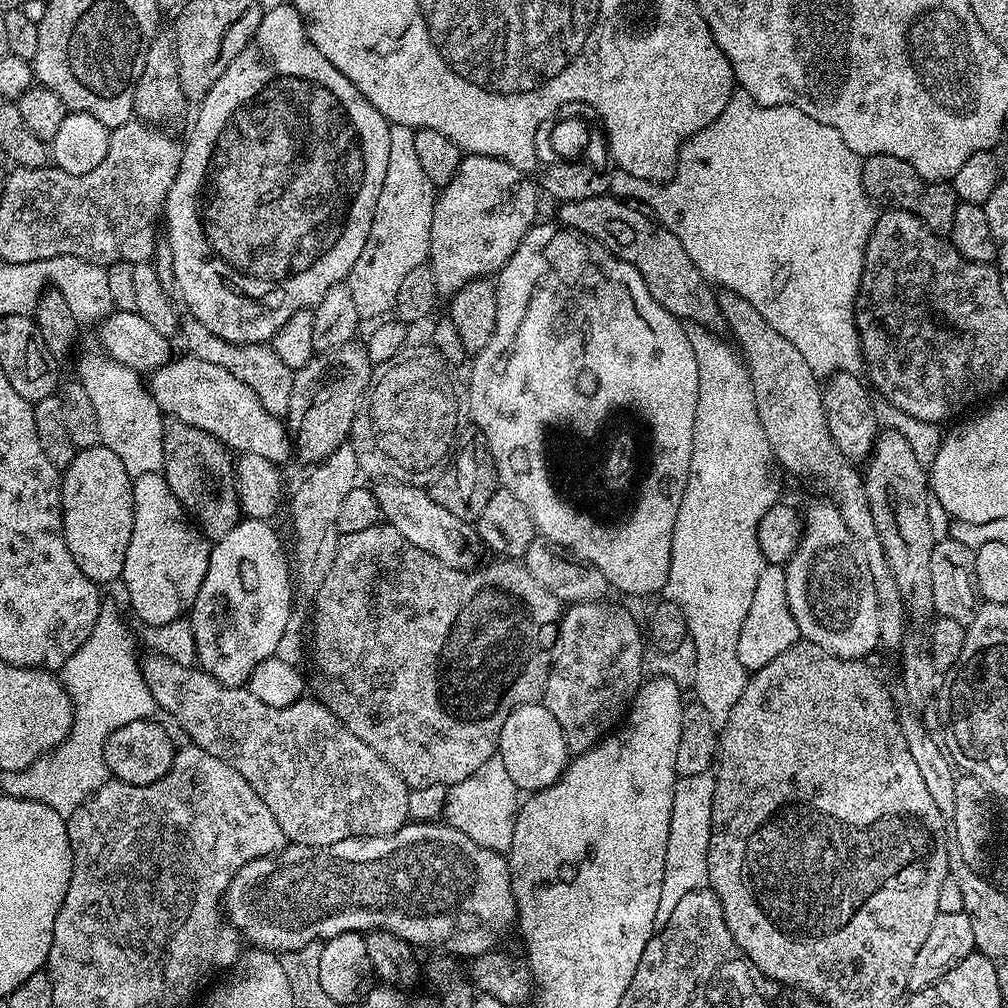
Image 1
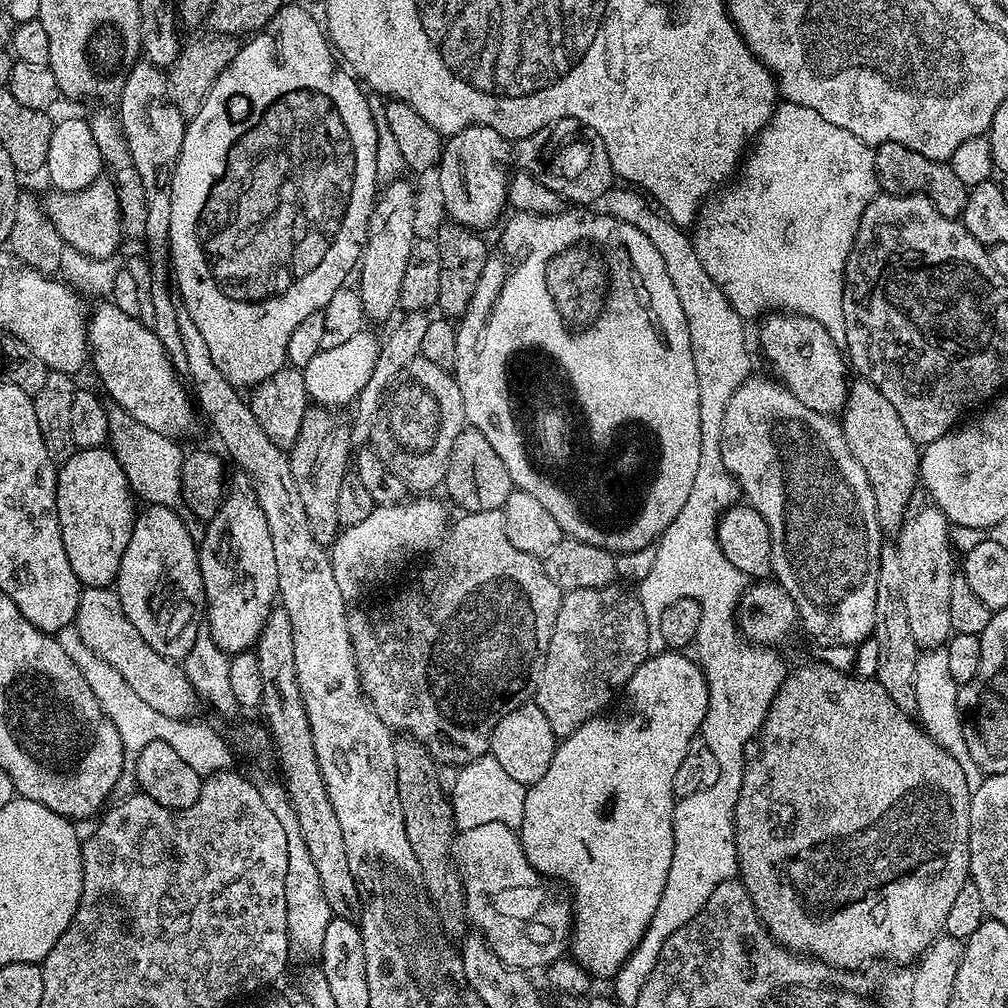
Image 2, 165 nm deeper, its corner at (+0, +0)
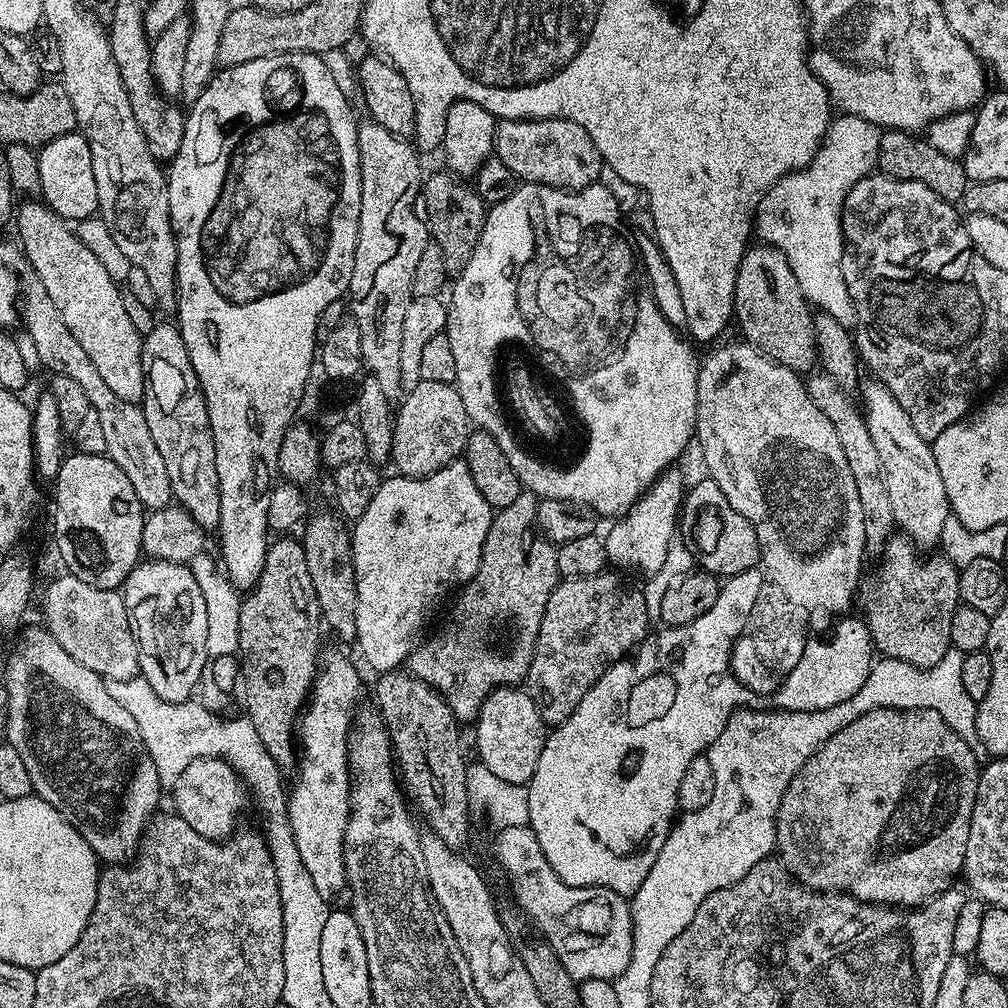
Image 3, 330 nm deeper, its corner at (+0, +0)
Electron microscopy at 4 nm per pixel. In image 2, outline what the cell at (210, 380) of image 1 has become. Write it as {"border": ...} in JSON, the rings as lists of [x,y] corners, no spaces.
{"border":[[[98,304],[87,317],[90,364],[96,367],[105,390],[112,395],[111,403],[126,410],[142,426],[158,430],[158,434],[173,438],[186,435],[196,424],[198,408],[185,381],[176,377],[177,369],[172,367],[162,342],[158,342],[151,327],[130,314],[122,314],[116,304]]]}

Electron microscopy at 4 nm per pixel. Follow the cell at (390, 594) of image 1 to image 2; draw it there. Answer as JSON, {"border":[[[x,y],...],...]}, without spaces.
{"border":[[[501,509],[469,512],[461,517],[431,549],[432,564],[426,565],[396,600],[377,608],[353,607],[348,614],[360,687],[378,718],[397,733],[422,742],[440,764],[457,766],[488,754],[494,726],[510,710],[535,697],[562,595],[562,589],[550,582],[543,563],[506,538]]]}

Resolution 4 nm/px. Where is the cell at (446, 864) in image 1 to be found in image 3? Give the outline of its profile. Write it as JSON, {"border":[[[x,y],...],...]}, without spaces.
{"border":[[[500,828],[498,834],[496,860],[504,867],[512,883],[515,907],[532,921],[537,933],[547,940],[554,954],[562,958],[562,966],[566,966],[577,982],[588,979],[616,981],[626,966],[630,966],[632,957],[632,909],[629,901],[609,888],[575,888],[562,882],[562,878],[554,874],[550,862],[546,862],[546,854],[542,854],[542,846],[538,846],[538,838],[531,828]]]}

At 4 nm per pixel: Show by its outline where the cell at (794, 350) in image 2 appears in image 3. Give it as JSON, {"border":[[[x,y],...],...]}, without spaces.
{"border":[[[760,242],[757,245],[757,248],[756,245],[749,247],[738,266],[732,299],[734,324],[740,327],[740,332],[744,335],[741,337],[759,352],[764,353],[777,364],[794,369],[797,374],[807,373],[809,371],[807,368],[817,363],[814,326],[812,325],[814,309],[802,294],[802,286],[798,286],[798,278],[794,278],[794,270],[790,270],[786,256],[770,244]]]}

